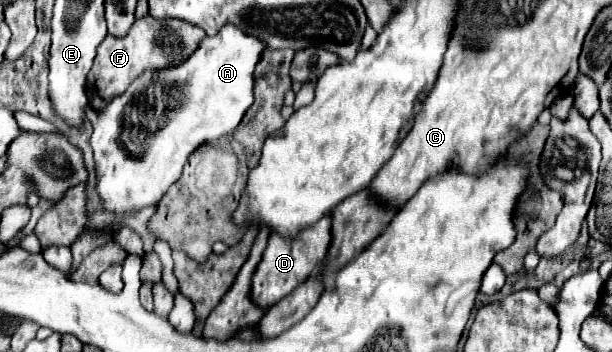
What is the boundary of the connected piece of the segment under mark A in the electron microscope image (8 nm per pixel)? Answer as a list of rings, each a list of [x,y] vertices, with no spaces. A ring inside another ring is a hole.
[[[225,24],[217,36],[205,38],[201,46],[191,54],[191,58],[183,64],[139,76],[121,96],[113,98],[99,112],[89,106],[87,118],[93,126],[91,146],[95,152],[97,174],[95,190],[101,198],[101,206],[113,214],[127,214],[157,204],[167,188],[179,180],[189,154],[199,144],[229,134],[241,122],[245,110],[253,104],[253,70],[265,48],[267,46],[261,40],[243,34],[233,24]],[[121,132],[133,132],[133,144],[139,148],[139,156],[131,156],[127,152],[127,148],[121,144]]]

